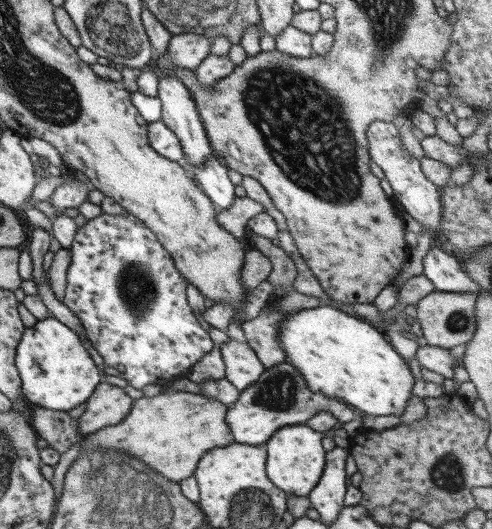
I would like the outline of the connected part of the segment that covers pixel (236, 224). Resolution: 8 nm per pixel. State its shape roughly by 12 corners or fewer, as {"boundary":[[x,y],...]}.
{"boundary":[[234,197],[217,209],[215,221],[245,244],[248,219],[266,208],[249,197]]}

